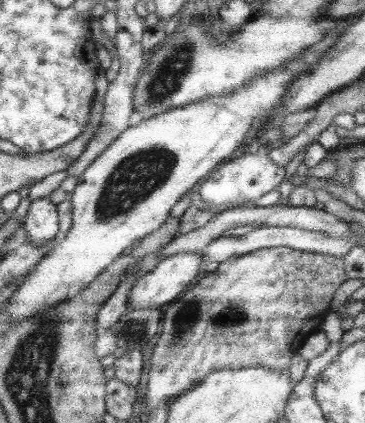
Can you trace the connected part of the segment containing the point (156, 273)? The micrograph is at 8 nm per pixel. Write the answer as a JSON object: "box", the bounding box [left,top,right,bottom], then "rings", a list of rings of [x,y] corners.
{"box":[126,252,206,311],"rings":[[[199,252],[195,253],[175,253],[169,255],[165,259],[161,259],[149,272],[142,273],[133,286],[127,292],[127,307],[126,311],[133,309],[158,309],[165,303],[173,301],[181,292],[184,292],[187,287],[190,287],[197,278],[203,274],[203,268],[206,264],[203,263]]]}

